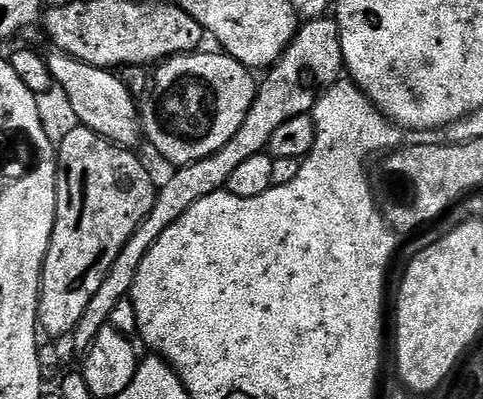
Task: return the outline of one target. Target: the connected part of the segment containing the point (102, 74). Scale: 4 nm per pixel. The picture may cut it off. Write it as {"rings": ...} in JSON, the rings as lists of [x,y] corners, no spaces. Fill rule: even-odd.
{"rings":[[[58,51],[52,52],[52,57],[46,58],[47,66],[51,72],[52,82],[56,86],[63,88],[63,93],[67,96],[67,101],[71,104],[71,109],[75,112],[75,117],[80,126],[85,129],[91,129],[99,137],[105,137],[108,141],[112,141],[114,145],[124,147],[135,147],[138,141],[141,141],[141,109],[137,104],[136,98],[128,89],[125,82],[119,75],[116,75],[109,69],[98,69],[92,65],[86,65],[80,61],[74,61],[73,58],[67,56],[66,53]]]}

